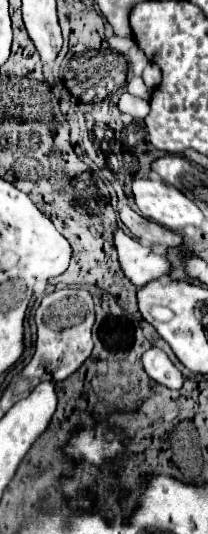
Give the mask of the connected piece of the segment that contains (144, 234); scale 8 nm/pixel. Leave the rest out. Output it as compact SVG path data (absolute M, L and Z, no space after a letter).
M130 206L120 210L120 218L122 218L122 224L130 230L130 234L140 238L144 244L160 244L160 246L168 246L168 248L184 246L184 238L180 234L142 218Z

